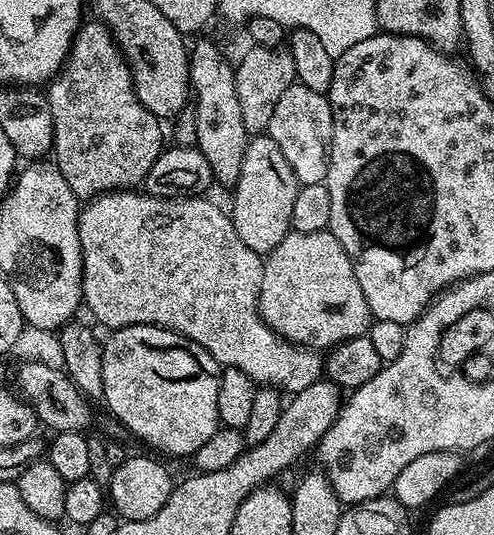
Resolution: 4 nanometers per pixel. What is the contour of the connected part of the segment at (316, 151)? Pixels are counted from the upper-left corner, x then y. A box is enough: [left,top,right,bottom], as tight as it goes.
[266,83,333,185]

